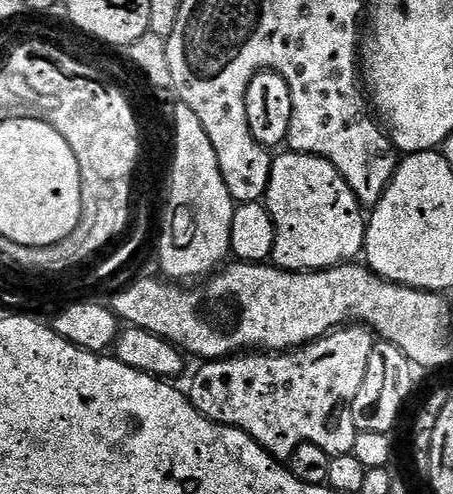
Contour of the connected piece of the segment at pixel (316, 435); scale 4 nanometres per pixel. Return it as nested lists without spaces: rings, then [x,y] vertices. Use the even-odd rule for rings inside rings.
[[[349,325],[305,344],[299,353],[245,353],[240,357],[205,361],[189,383],[187,398],[200,415],[212,423],[238,427],[278,461],[288,461],[304,443],[319,445],[328,455],[352,455],[359,430],[353,416],[353,402],[370,369],[373,343],[375,336],[368,327]]]

